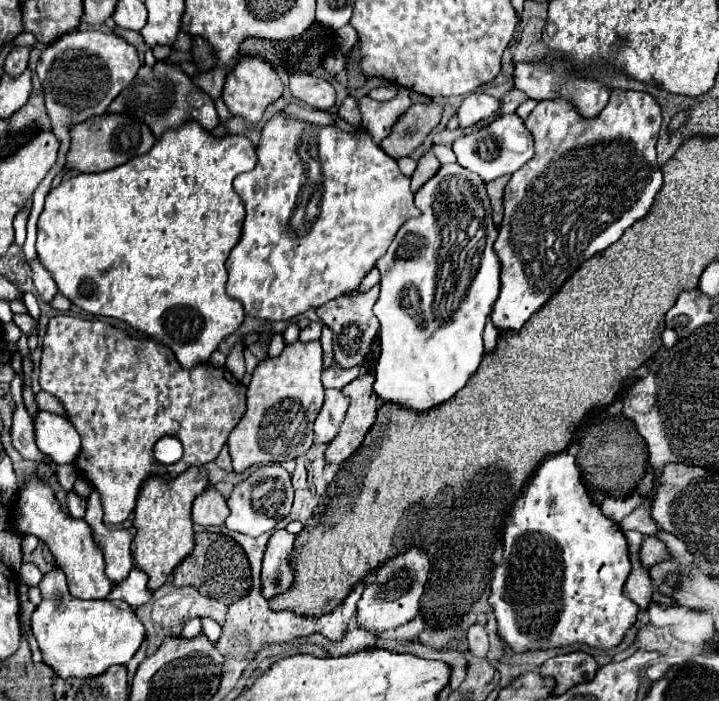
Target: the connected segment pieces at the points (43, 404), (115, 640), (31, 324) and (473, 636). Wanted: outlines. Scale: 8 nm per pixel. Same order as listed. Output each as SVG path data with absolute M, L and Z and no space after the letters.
M39 392L37 396L37 404L39 404L39 410L47 410L47 412L55 412L59 416L65 416L67 418L67 412L63 408L63 404L49 392Z
M59 568L43 576L41 604L33 612L31 628L43 654L43 662L61 678L99 676L113 664L127 664L139 650L145 628L135 610L123 600L81 600L69 594L67 580Z
M15 314L15 324L19 326L21 331L28 337L30 334L37 334L37 322L29 314Z
M473 624L467 632L467 642L469 642L469 650L475 656L487 656L489 650L489 638L487 638L487 630L481 624Z

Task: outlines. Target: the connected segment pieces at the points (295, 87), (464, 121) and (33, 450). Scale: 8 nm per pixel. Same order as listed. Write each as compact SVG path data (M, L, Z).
M293 74L289 90L297 100L303 100L317 110L329 110L335 104L333 86L327 80L311 74Z
M475 92L475 94L469 94L463 100L457 118L459 118L461 128L467 128L467 126L477 124L479 120L485 120L485 118L493 116L499 110L501 110L501 100L497 100L497 98L489 96L489 94Z
M15 376L15 380L11 382L9 392L15 396L15 402L17 402L17 408L15 408L15 414L13 414L13 428L11 428L13 446L27 460L43 460L43 454L39 452L39 448L35 444L35 432L33 432L31 416L25 410L25 404L23 404L23 398L21 398L21 378L19 376Z

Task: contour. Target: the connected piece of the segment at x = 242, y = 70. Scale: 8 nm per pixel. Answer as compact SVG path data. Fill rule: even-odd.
M245 56L229 74L227 74L227 80L225 80L225 86L223 86L223 102L227 104L229 112L233 116L241 116L249 122L259 122L265 108L279 100L283 94L283 82L281 78L277 76L277 72L273 70L273 66L261 58L251 58L251 56Z

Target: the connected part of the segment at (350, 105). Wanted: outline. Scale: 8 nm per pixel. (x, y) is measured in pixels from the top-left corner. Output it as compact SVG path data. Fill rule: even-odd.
M347 96L347 98L343 100L343 104L339 106L339 116L341 116L345 122L349 122L349 124L355 124L355 126L361 124L361 114L359 114L359 110L357 110L357 102L355 102L353 96Z

